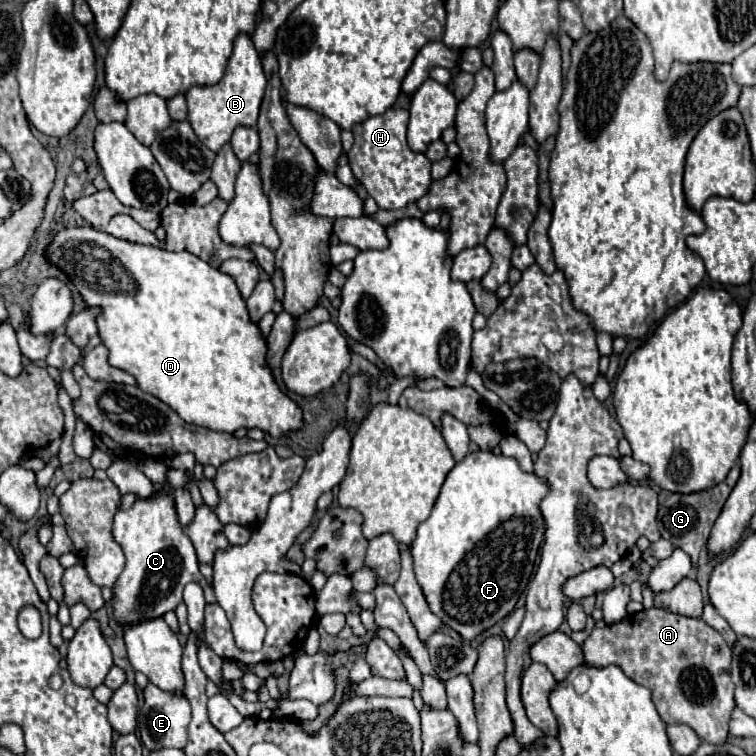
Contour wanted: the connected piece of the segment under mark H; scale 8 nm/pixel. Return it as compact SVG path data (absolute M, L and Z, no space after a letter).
M391 107L383 115L369 117L353 127L355 145L347 153L353 175L365 185L367 193L377 201L379 209L401 209L427 193L431 183L431 161L423 153L415 153L407 145L409 111Z

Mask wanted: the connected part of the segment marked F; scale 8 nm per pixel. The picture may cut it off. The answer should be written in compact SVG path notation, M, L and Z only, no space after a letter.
M479 449L467 453L465 459L449 471L431 515L417 529L417 539L411 545L411 553L415 575L423 587L429 609L463 639L471 641L509 615L519 595L525 591L535 569L543 533L547 529L539 509L539 503L547 493L547 479L539 477L535 471L525 473L515 457L495 455L493 451Z

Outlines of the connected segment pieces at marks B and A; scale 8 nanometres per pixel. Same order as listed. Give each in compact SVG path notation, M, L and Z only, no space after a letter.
M241 33L235 39L233 55L229 59L223 79L215 85L195 85L187 91L187 105L189 105L187 119L199 141L217 153L231 139L237 125L257 125L259 105L265 87L267 87L267 79L263 73L261 57L251 37L247 33Z
M657 607L643 609L635 615L627 615L615 625L605 625L603 629L595 627L583 643L583 655L585 661L593 667L619 665L635 683L649 687L653 693L653 703L665 723L685 723L703 741L709 743L723 743L727 739L727 723L735 707L735 685L731 681L731 647L703 619L683 617Z

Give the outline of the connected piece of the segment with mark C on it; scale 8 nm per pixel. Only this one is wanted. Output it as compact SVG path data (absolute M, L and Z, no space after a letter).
M159 489L147 499L137 499L129 509L119 509L115 513L113 537L127 557L125 569L113 587L115 619L121 625L153 619L175 609L181 601L183 587L191 581L199 581L199 585L203 585L205 599L209 603L215 601L211 585L199 571L195 547L179 525L175 499L169 491Z

